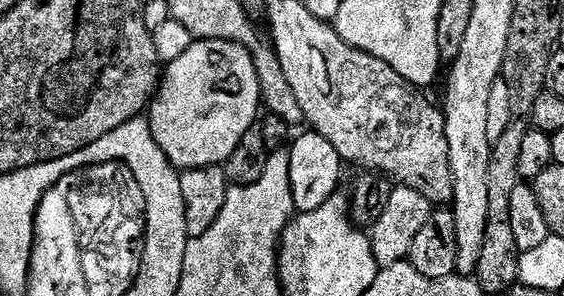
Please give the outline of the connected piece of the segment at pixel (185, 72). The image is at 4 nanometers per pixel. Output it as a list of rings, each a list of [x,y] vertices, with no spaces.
[[[206,38],[193,41],[192,46],[186,48],[182,56],[178,56],[178,60],[167,63],[146,117],[154,140],[158,140],[158,148],[162,148],[173,166],[183,172],[203,166],[219,166],[227,162],[230,152],[238,148],[238,140],[246,136],[251,126],[257,125],[256,113],[260,114],[261,110],[258,72],[254,68],[254,60],[249,50],[236,42]]]

